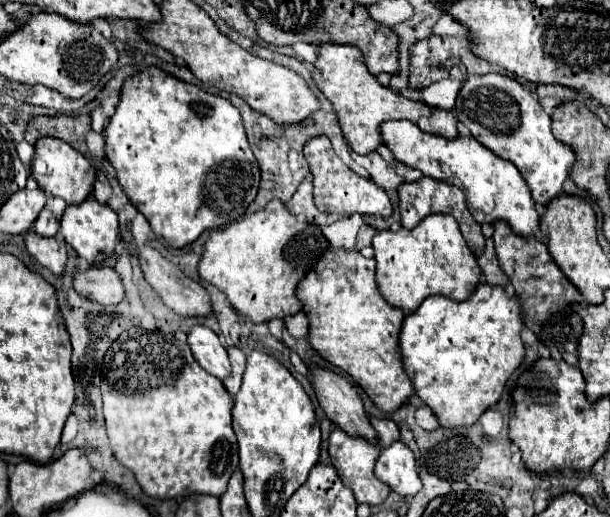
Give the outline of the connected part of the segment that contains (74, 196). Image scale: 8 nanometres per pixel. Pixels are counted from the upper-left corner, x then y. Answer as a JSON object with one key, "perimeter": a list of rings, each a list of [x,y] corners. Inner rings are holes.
{"perimeter":[[[53,137],[39,139],[35,145],[35,157],[31,161],[31,175],[37,179],[39,187],[53,197],[61,197],[67,201],[67,205],[75,205],[85,201],[91,191],[93,183],[97,179],[97,169],[91,165],[87,157],[83,157],[79,151],[69,147],[69,143]]]}

